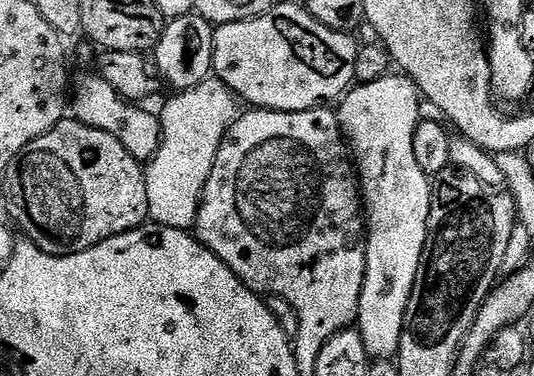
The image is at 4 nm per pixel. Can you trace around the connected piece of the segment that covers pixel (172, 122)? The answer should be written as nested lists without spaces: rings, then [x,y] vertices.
[[[216,78],[204,80],[198,88],[189,88],[174,96],[177,97],[159,112],[161,148],[145,172],[148,219],[162,228],[189,230],[196,225],[201,197],[205,195],[217,151],[229,128],[239,119],[239,100]]]

